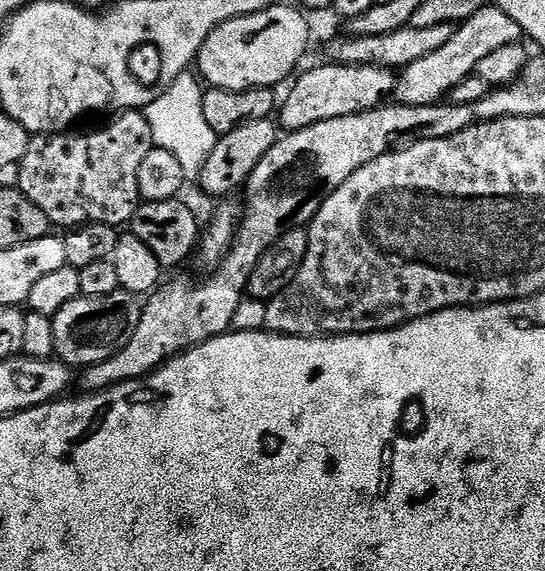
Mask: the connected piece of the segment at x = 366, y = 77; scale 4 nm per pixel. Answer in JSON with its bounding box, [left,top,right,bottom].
[279,65,397,130]

